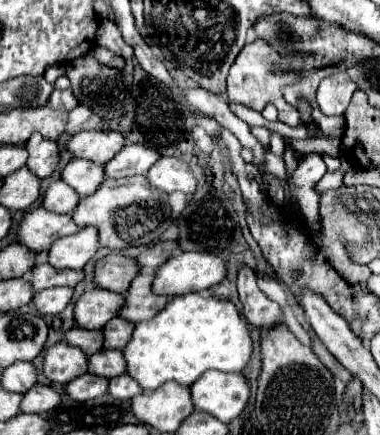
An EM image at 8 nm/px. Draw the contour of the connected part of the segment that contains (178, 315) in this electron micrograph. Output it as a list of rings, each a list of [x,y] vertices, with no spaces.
[[[187,293],[173,297],[159,317],[135,325],[131,345],[123,349],[127,373],[145,389],[153,391],[165,381],[193,385],[205,371],[243,371],[253,355],[249,323],[239,315],[231,301],[205,293]]]

